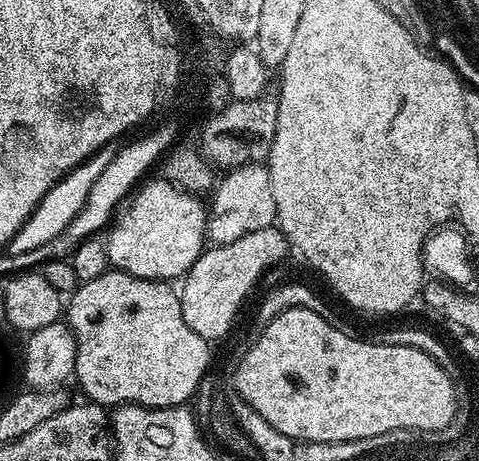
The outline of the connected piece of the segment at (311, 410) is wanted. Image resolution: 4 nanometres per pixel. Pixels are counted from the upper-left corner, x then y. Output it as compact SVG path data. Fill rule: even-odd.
M290 307L276 315L258 338L249 343L246 355L237 359L234 389L268 424L301 443L358 441L410 426L442 426L450 418L454 394L450 394L450 382L438 370L440 364L434 366L416 348L372 344L365 337L353 338L331 322L329 317L317 315L308 308Z

